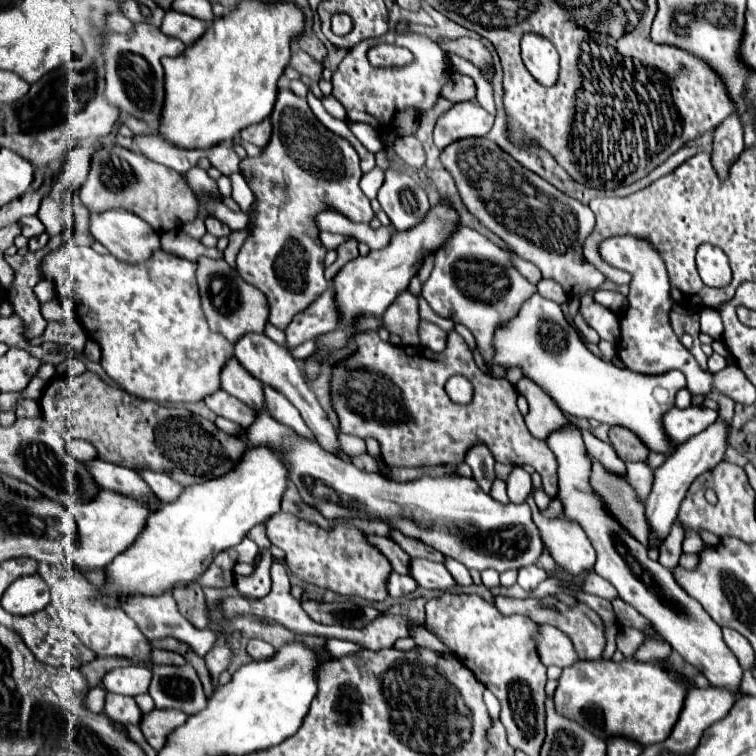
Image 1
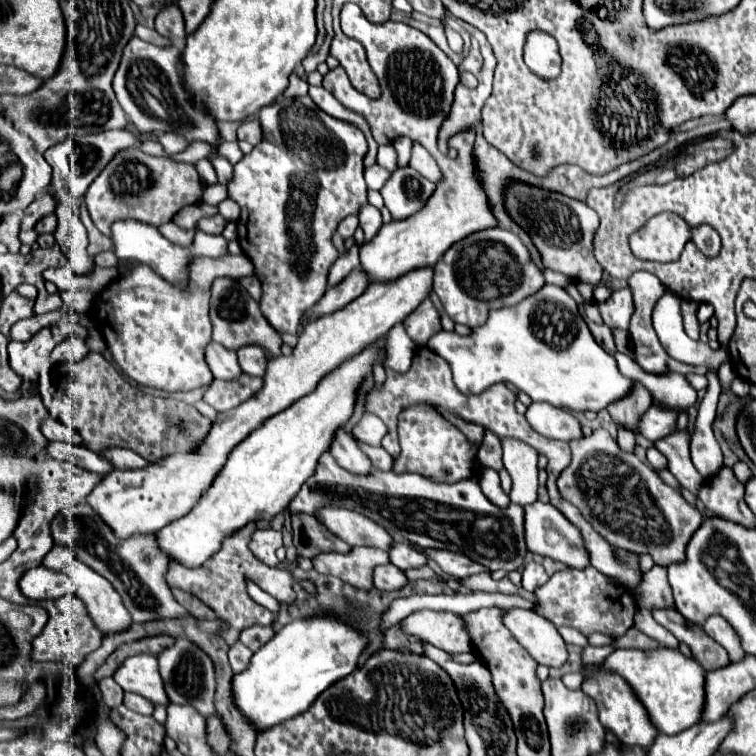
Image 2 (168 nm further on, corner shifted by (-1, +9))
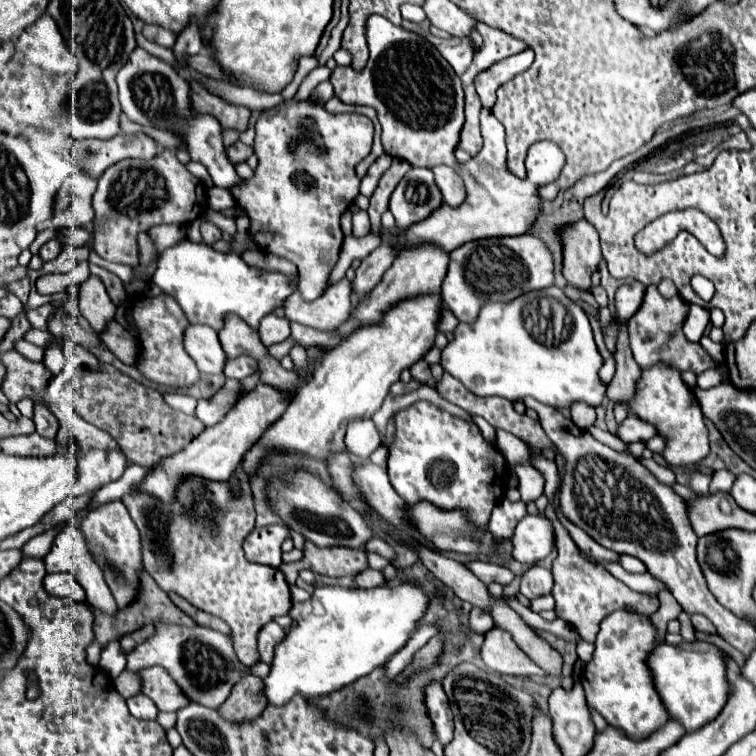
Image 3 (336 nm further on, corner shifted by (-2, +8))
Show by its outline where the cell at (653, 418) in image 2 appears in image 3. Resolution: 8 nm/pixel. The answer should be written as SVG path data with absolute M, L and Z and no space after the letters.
M629 414L619 426L615 436L623 440L625 444L629 442L647 442L649 438L655 436L655 428L643 420L639 420L635 414Z

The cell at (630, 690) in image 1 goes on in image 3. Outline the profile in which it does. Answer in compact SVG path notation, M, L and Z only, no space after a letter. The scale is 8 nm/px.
M681 642L677 646L661 644L649 656L657 692L673 720L681 722L687 732L699 730L723 710L729 694L727 654L707 642Z

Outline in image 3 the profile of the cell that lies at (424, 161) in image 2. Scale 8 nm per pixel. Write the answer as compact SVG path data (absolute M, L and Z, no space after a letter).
M435 166L433 174L435 174L437 186L443 192L445 204L449 204L451 208L463 204L463 198L467 198L467 190L465 190L465 184L463 184L461 176L449 166Z

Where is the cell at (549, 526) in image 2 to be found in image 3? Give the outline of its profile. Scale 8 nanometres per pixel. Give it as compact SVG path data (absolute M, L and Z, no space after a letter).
M527 514L513 532L513 556L517 562L533 566L551 552L553 542L555 536L551 522L543 514Z

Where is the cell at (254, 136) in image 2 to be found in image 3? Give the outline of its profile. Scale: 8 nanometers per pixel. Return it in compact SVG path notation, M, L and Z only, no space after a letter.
M241 140L235 142L233 146L227 148L227 158L231 164L239 164L239 162L245 162L249 156L253 154L253 150L249 146L245 146Z

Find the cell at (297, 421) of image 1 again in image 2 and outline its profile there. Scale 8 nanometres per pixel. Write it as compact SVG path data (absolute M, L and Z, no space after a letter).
M242 375L236 381L220 381L214 379L204 393L204 401L212 405L216 411L228 411L232 407L238 407L246 399L254 397L262 389L262 377Z

